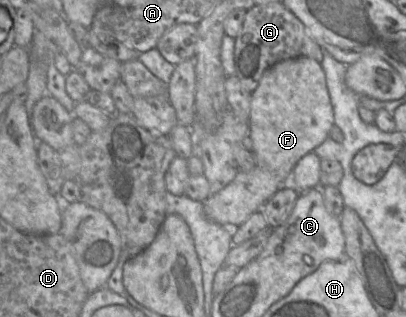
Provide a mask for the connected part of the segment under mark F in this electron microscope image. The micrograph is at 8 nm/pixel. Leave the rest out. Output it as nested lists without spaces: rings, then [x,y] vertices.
[[[300,56],[296,58],[286,59],[279,61],[272,66],[270,66],[268,69],[266,69],[259,81],[259,84],[257,88],[251,93],[251,100],[250,100],[250,113],[249,113],[249,137],[252,140],[253,143],[253,153],[256,157],[256,165],[255,167],[248,171],[239,171],[236,175],[236,177],[221,191],[211,194],[211,196],[205,200],[203,203],[204,206],[204,213],[207,216],[207,218],[215,223],[218,223],[222,226],[228,227],[228,228],[236,228],[240,226],[243,222],[246,221],[246,219],[253,214],[256,211],[259,211],[263,204],[271,198],[283,185],[290,185],[290,177],[292,174],[292,170],[294,166],[297,164],[297,162],[306,154],[314,151],[316,147],[318,147],[320,144],[324,142],[324,140],[329,136],[330,130],[332,129],[334,124],[334,112],[333,107],[330,101],[330,96],[327,90],[326,86],[326,78],[325,73],[322,69],[322,66],[320,63],[318,63],[316,60]]]

